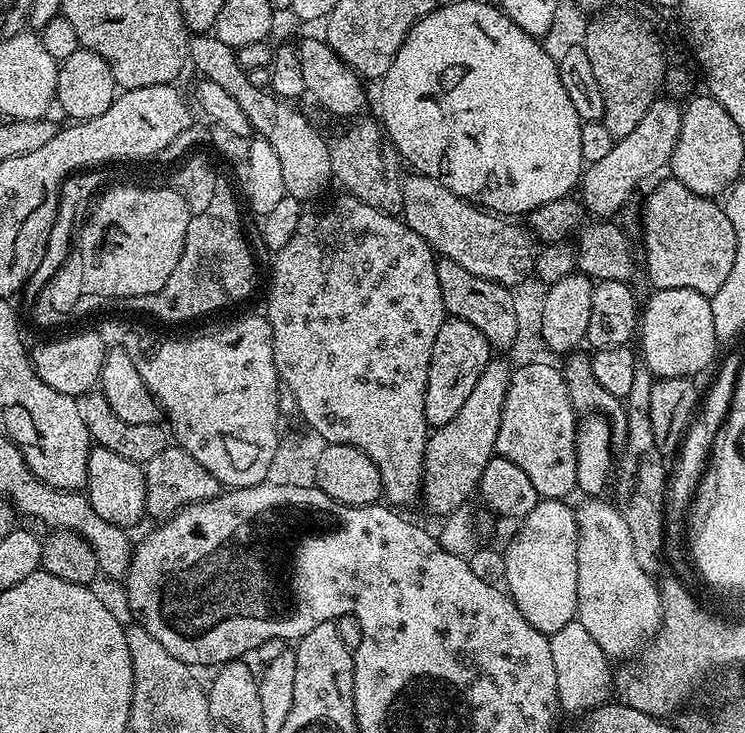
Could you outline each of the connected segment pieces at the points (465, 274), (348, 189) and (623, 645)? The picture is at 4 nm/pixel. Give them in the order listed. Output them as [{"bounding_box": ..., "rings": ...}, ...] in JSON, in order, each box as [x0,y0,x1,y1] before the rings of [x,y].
[{"bounding_box":[436,258,520,349],"rings":[[[443,258],[437,259],[436,269],[438,290],[442,290],[444,310],[449,317],[470,322],[493,349],[508,348],[515,342],[520,332],[520,320],[516,317],[516,300],[505,285],[478,278],[478,274],[470,274],[470,270],[458,266],[458,262]]]},{"bounding_box":[329,119,402,214],"rings":[[[357,119],[340,137],[331,141],[329,150],[332,163],[332,175],[347,195],[366,202],[366,206],[374,206],[374,210],[382,210],[389,214],[400,212],[402,206],[402,171],[401,157],[386,139],[381,125],[375,119]]]},{"bounding_box":[575,498,660,658],"rings":[[[584,498],[581,499],[580,506],[575,509],[577,520],[577,606],[576,616],[582,622],[582,626],[586,626],[586,631],[590,633],[590,638],[594,638],[594,642],[598,642],[598,646],[602,646],[602,650],[609,658],[616,656],[632,656],[635,657],[653,638],[660,629],[660,589],[657,581],[653,577],[646,574],[646,570],[642,570],[642,566],[638,562],[638,558],[634,555],[634,542],[630,539],[630,530],[626,526],[626,518],[622,518],[622,514],[616,509],[615,503],[609,502],[604,498]]]}]

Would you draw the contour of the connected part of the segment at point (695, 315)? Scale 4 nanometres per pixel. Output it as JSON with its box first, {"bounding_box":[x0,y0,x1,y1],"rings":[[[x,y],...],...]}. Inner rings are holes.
{"bounding_box":[638,288,718,378],"rings":[[[658,288],[651,294],[653,296],[645,304],[643,301],[642,315],[638,320],[638,344],[640,340],[638,352],[642,357],[642,362],[652,371],[653,377],[656,378],[699,377],[699,372],[711,362],[712,355],[715,354],[716,347],[718,347],[711,299],[698,294],[694,290]]]}

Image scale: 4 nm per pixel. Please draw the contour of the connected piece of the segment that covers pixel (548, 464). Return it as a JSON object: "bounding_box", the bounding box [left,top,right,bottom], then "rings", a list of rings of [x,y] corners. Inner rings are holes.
{"bounding_box":[495,364,578,500],"rings":[[[524,364],[521,368],[517,367],[513,371],[510,378],[510,386],[506,390],[506,402],[502,406],[502,420],[498,422],[498,438],[496,439],[495,455],[506,458],[510,462],[514,462],[514,466],[518,466],[526,474],[526,478],[530,478],[530,483],[534,485],[537,497],[545,500],[564,500],[568,498],[571,492],[577,491],[576,479],[578,478],[578,458],[576,457],[576,426],[578,423],[578,413],[572,408],[572,403],[568,397],[566,390],[566,382],[564,381],[563,371],[559,367],[556,368],[552,364]]]}

